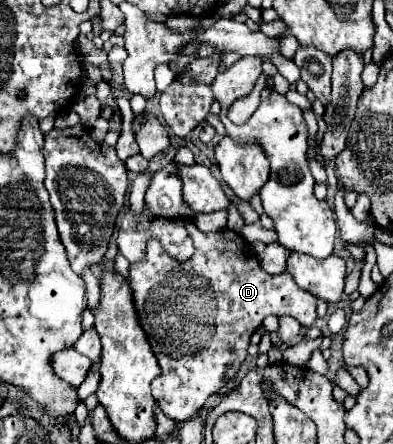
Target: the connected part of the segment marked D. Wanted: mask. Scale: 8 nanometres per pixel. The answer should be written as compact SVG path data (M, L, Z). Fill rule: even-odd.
M184 220L184 226L196 246L194 258L184 262L184 266L180 266L180 262L172 262L172 258L164 254L164 248L156 240L148 242L146 262L130 266L130 288L134 292L140 324L148 334L148 342L162 368L160 378L152 380L152 396L156 398L156 404L162 408L162 412L174 422L192 420L204 406L204 400L236 376L248 356L246 350L250 336L260 328L266 316L288 314L306 328L316 322L316 298L302 290L288 272L276 276L266 274L256 258L256 252L242 236L232 230L204 234L192 220Z

